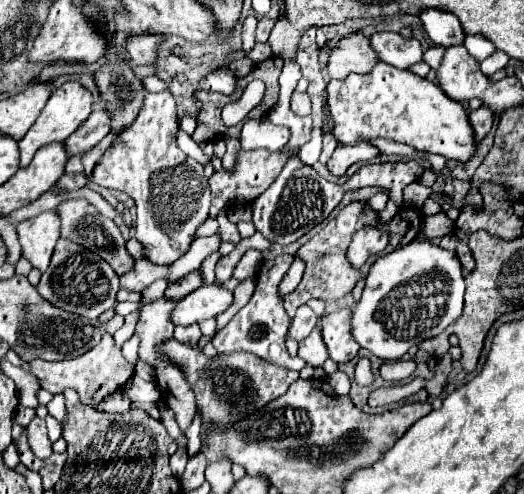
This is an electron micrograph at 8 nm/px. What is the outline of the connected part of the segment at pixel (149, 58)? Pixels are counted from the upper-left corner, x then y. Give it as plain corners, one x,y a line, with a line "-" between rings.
137,34
127,38
127,52
137,66
151,66
157,62
157,50
163,36
159,34

